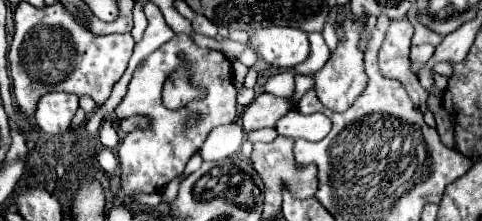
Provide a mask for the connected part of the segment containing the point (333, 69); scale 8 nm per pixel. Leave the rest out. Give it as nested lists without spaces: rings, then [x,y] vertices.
[[[345,19],[343,21],[343,31],[345,31],[345,43],[339,43],[337,51],[329,57],[329,61],[325,63],[325,67],[319,69],[317,73],[313,73],[317,97],[321,97],[321,103],[325,107],[329,107],[331,111],[347,111],[353,105],[353,101],[361,95],[361,91],[365,91],[367,81],[369,81],[367,75],[365,75],[363,53],[357,49],[359,35],[363,31],[363,23]]]

